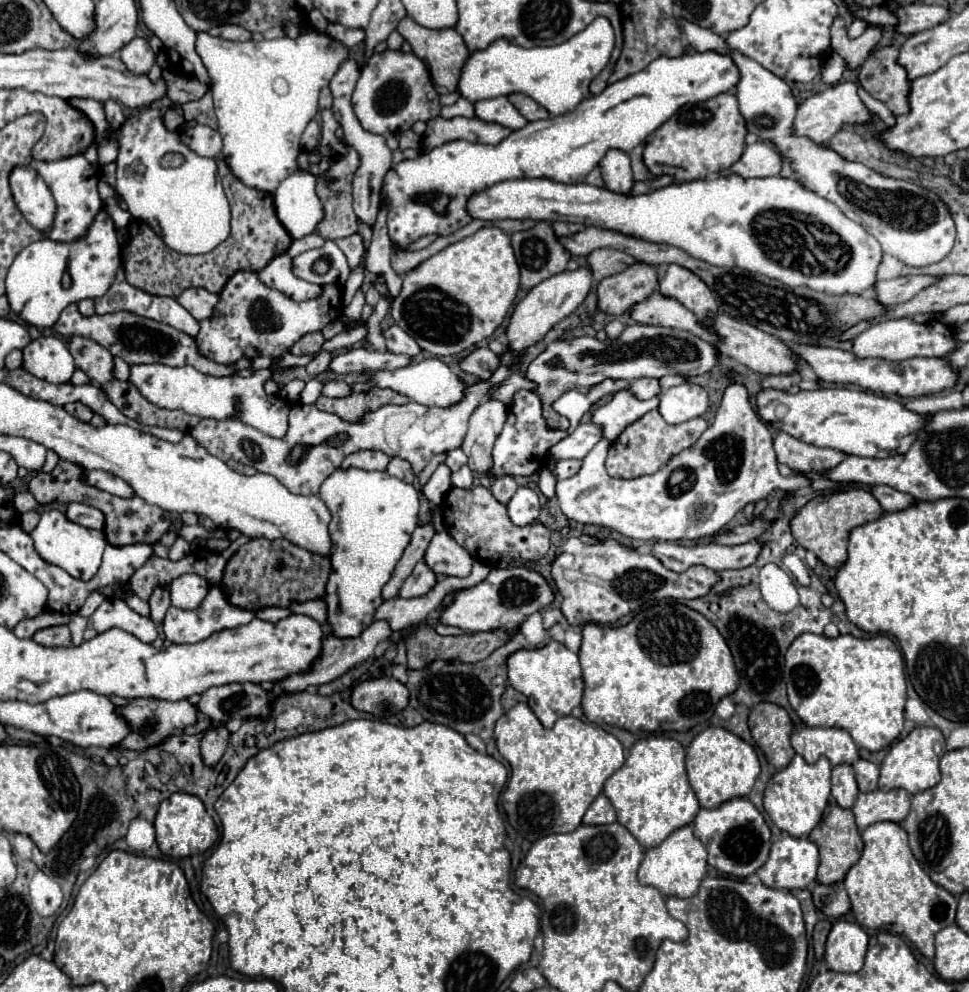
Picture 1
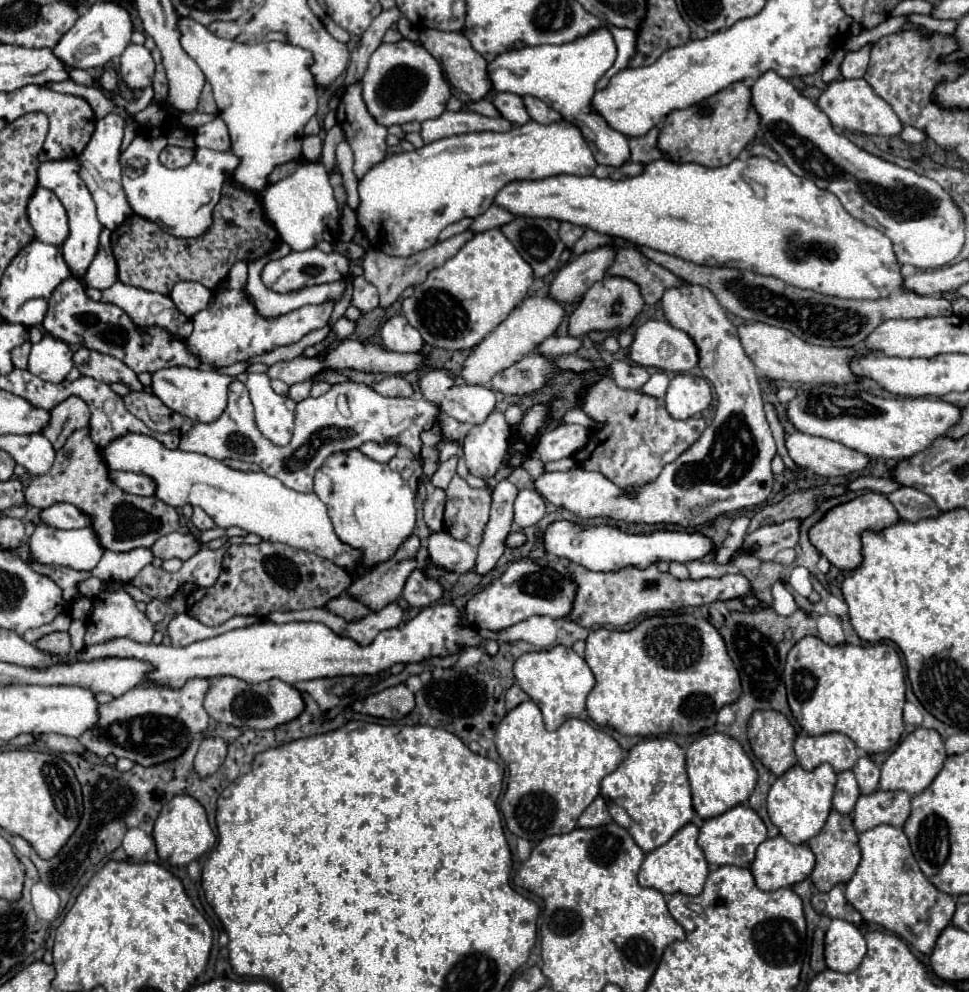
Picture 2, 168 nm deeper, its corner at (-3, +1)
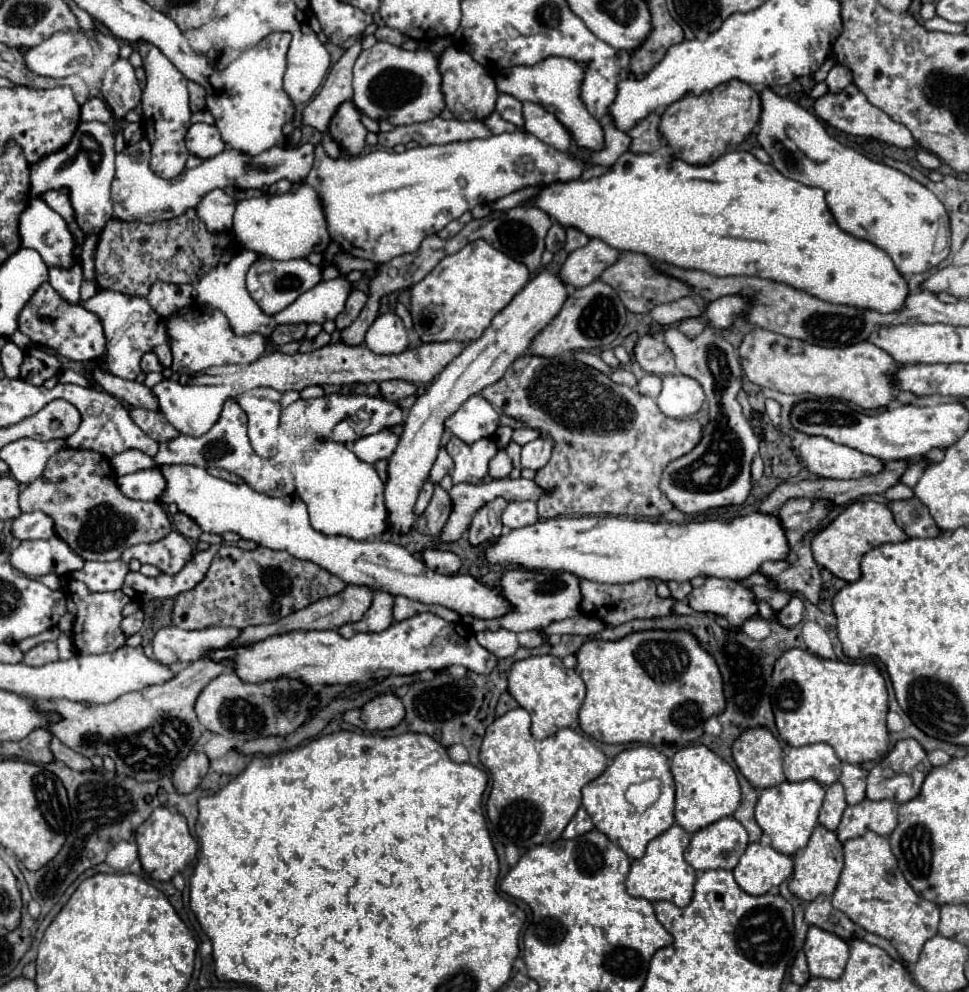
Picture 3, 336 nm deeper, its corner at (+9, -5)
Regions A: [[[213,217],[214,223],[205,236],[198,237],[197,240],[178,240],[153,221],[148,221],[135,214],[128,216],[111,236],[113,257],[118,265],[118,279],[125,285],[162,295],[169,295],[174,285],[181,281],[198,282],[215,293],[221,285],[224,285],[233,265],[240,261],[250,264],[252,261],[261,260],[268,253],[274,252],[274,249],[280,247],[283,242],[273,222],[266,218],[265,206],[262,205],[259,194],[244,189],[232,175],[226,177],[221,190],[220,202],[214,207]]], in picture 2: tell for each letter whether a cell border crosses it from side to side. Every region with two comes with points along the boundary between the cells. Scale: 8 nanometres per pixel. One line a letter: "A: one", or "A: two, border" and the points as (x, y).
A: one

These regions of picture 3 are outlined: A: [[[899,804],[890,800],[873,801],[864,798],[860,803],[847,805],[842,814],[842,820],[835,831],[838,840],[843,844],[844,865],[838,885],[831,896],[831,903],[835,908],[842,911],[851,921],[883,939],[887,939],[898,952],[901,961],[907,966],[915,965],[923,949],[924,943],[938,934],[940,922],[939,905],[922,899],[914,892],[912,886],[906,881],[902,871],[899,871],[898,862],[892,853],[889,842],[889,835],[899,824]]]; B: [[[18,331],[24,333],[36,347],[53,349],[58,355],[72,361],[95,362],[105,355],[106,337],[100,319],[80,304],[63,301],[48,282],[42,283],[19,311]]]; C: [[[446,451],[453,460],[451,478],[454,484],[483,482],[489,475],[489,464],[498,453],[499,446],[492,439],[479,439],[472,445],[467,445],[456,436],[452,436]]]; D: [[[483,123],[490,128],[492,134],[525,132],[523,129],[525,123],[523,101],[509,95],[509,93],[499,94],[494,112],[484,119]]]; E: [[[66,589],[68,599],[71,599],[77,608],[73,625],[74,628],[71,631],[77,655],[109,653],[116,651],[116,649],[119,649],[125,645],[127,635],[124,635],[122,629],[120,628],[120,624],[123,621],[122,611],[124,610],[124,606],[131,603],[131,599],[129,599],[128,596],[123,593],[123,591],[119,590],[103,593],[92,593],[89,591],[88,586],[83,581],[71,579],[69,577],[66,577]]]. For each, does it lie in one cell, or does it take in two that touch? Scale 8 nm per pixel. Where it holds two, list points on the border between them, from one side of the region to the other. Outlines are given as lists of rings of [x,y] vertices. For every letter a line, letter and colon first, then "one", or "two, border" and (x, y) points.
A: two, border (888, 837), (868, 830), (859, 836), (849, 838), (843, 844)
B: one
C: one
D: two, border (495, 109), (503, 118), (522, 127)
E: one

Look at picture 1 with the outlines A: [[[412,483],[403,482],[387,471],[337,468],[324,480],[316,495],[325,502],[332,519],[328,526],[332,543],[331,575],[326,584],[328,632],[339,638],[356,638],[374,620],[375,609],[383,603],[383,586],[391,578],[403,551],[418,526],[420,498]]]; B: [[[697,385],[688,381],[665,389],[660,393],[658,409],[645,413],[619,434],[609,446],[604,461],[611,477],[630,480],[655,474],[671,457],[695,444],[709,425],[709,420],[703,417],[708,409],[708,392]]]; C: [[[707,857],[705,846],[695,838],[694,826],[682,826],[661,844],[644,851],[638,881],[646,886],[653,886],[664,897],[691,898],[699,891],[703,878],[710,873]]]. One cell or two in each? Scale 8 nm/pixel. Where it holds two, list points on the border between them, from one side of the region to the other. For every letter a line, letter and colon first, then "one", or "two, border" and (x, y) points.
A: one
B: two, border (658, 408), (660, 415), (668, 423), (672, 424), (678, 424), (687, 419), (702, 416)
C: one

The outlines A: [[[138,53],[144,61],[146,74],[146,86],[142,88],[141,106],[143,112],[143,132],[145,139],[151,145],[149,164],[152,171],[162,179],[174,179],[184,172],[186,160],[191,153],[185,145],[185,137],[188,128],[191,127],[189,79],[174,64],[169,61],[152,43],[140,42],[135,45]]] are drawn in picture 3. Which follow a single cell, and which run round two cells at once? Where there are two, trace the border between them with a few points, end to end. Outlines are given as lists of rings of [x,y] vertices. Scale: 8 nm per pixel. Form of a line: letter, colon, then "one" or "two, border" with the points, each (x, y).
A: one

